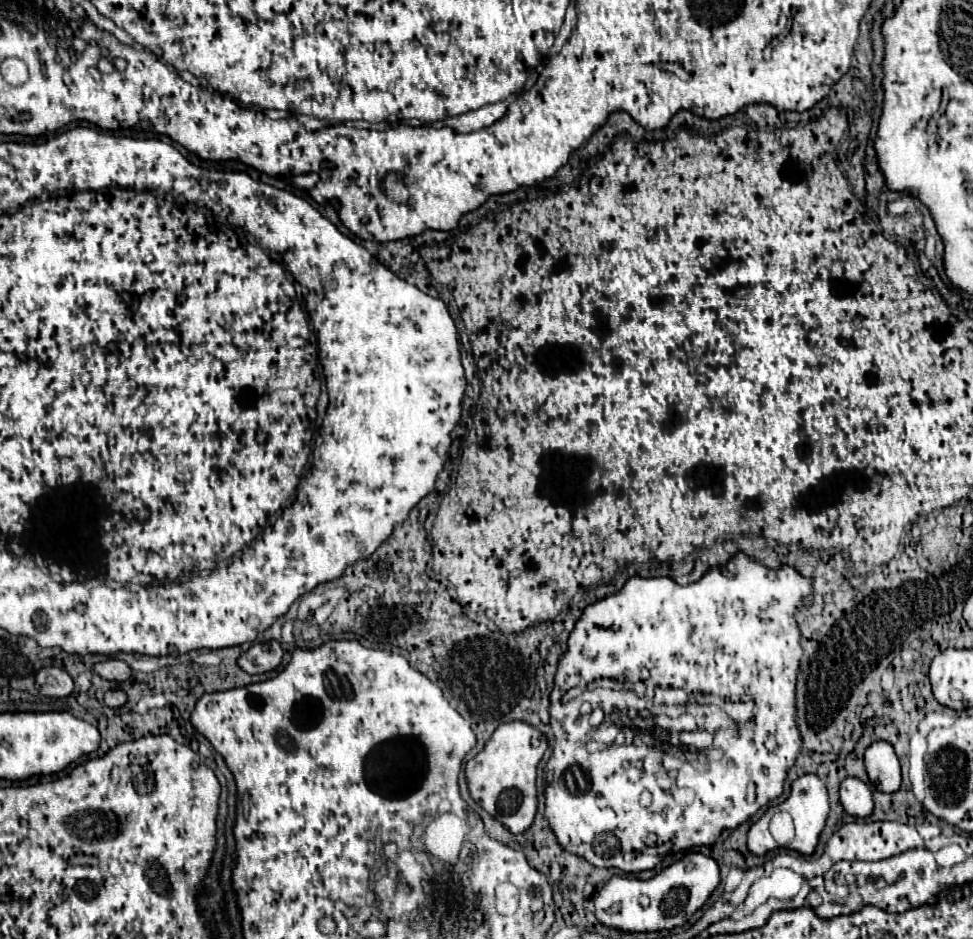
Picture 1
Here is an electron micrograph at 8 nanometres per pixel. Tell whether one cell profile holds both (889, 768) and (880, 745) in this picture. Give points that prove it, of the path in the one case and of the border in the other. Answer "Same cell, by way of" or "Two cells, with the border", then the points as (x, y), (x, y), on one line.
Same cell, by way of (880, 757)

